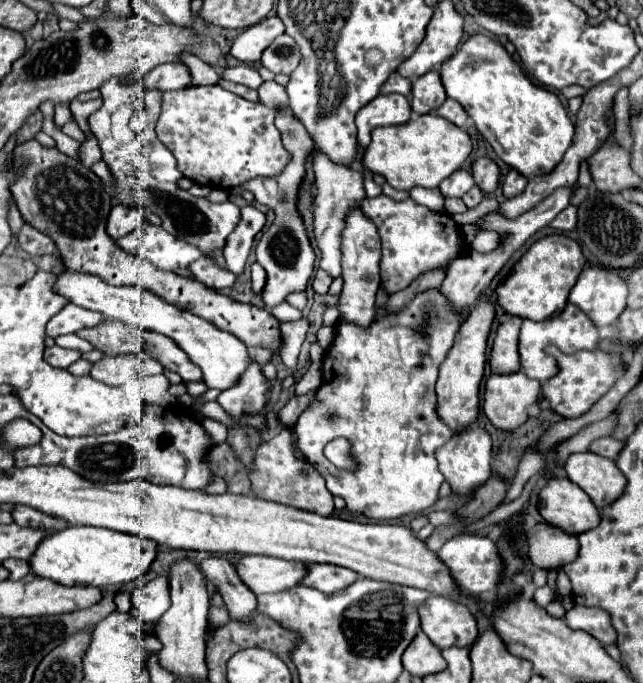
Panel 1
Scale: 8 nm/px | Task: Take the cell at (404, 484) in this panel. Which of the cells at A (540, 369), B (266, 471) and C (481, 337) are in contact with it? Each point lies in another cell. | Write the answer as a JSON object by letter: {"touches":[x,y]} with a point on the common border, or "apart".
{"A":"apart","B":{"touches":[320,475]},"C":{"touches":[438,374]}}

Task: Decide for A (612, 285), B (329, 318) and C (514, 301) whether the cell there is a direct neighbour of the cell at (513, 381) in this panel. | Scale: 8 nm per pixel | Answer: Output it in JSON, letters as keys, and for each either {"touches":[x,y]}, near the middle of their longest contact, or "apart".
{"A":"apart","B":"apart","C":"apart"}

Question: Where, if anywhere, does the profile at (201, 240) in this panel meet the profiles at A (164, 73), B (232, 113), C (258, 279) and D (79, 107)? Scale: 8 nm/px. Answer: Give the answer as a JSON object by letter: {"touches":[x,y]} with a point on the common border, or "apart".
{"A":{"touches":[151,88]},"B":{"touches":[162,141]},"C":"apart","D":{"touches":[92,113]}}

